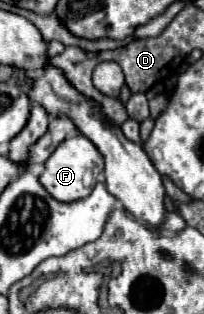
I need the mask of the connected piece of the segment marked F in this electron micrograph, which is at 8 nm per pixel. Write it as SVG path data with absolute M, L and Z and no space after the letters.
M75 135L75 137L67 137L55 151L53 155L45 161L45 171L41 173L41 183L43 187L57 199L63 203L71 203L77 199L87 197L95 183L99 181L103 173L103 155L99 153L99 149L85 137L85 135Z

